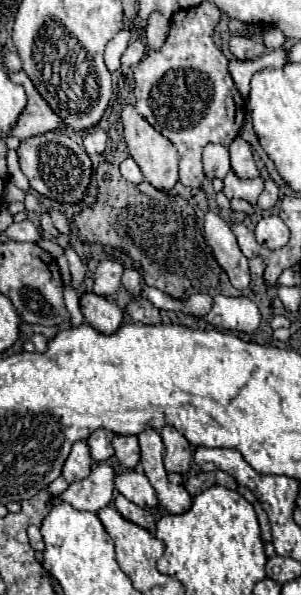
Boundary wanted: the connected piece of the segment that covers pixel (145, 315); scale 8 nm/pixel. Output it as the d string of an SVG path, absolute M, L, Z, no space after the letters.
M137 298L127 306L127 314L141 324L161 324L161 312L147 300L147 298Z

